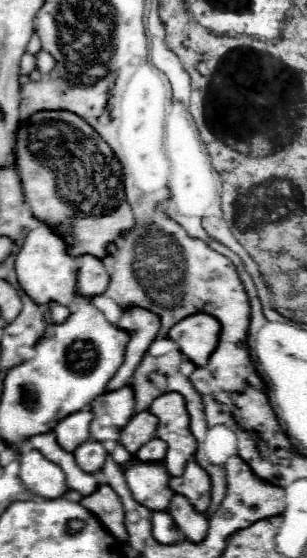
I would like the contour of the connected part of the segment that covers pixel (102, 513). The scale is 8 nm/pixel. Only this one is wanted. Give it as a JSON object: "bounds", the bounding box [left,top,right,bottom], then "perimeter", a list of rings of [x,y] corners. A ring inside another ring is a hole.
{"bounds":[82,484,128,542],"perimeter":[[[102,484],[94,494],[84,496],[82,506],[92,510],[100,518],[100,522],[106,526],[106,530],[110,530],[120,542],[126,542],[128,534],[124,528],[122,502],[108,484]]]}

